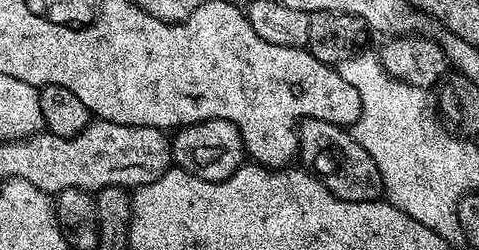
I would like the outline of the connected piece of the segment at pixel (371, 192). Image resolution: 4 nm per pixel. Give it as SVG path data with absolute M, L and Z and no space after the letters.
M319 118L302 120L297 130L297 151L299 160L308 171L321 180L339 198L347 202L367 202L382 199L385 187L379 174L377 160L363 150L353 137L352 131L342 125L332 124Z

